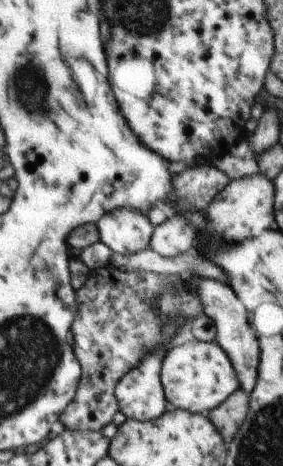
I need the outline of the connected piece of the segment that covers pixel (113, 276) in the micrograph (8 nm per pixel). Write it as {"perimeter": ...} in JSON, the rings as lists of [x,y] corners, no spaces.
{"perimeter":[[[110,264],[95,269],[77,292],[77,311],[71,326],[71,343],[82,370],[82,378],[74,400],[60,414],[59,428],[79,431],[101,431],[120,410],[114,394],[116,384],[133,368],[142,356],[154,348],[174,342],[180,324],[164,324],[156,312],[156,300],[164,288],[180,288],[180,275],[146,271],[126,272]]]}

